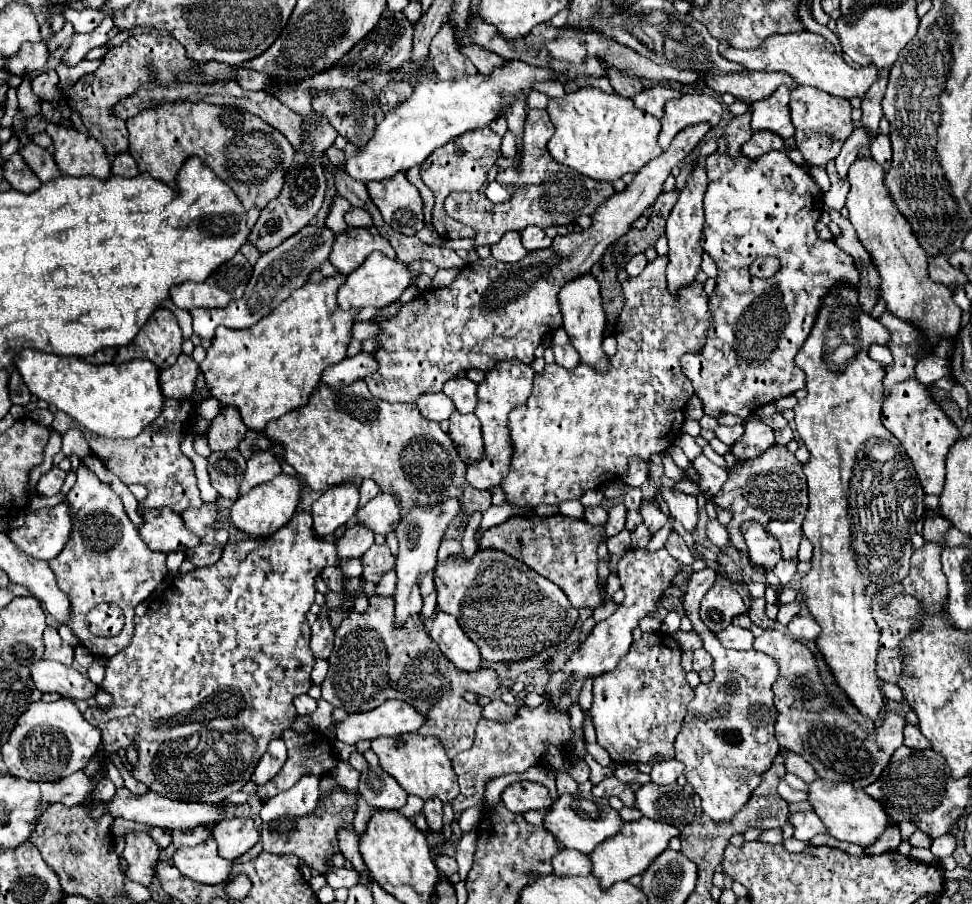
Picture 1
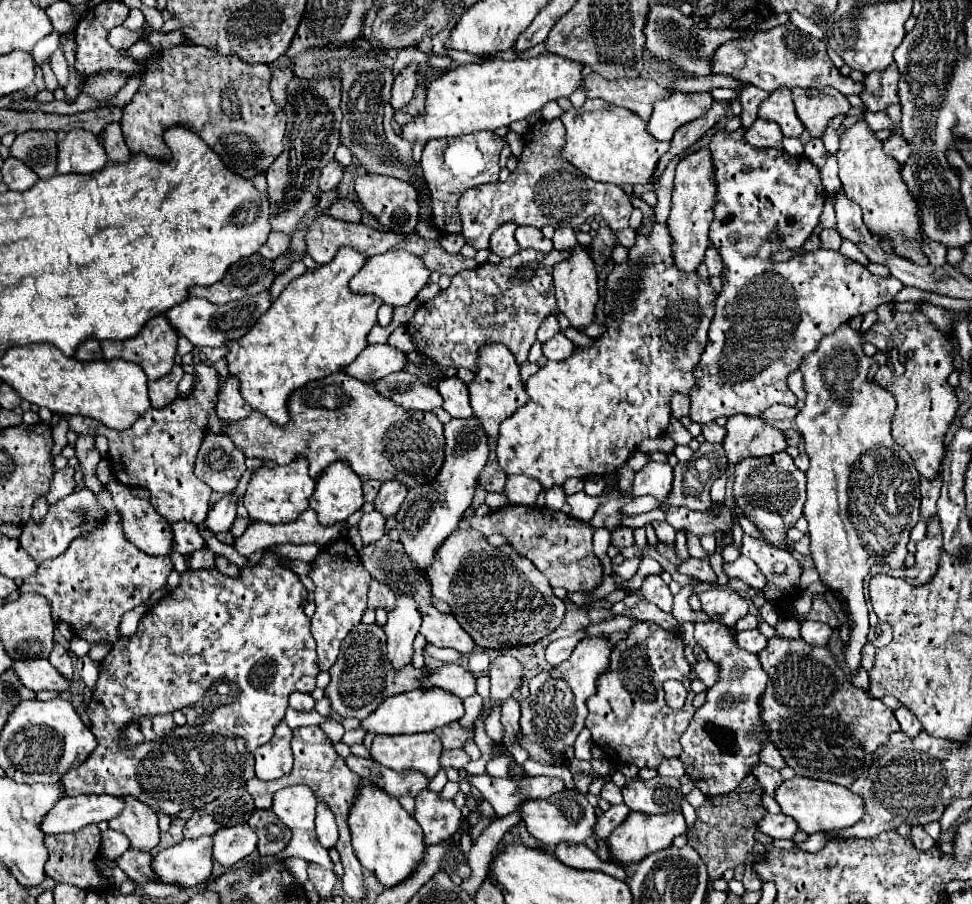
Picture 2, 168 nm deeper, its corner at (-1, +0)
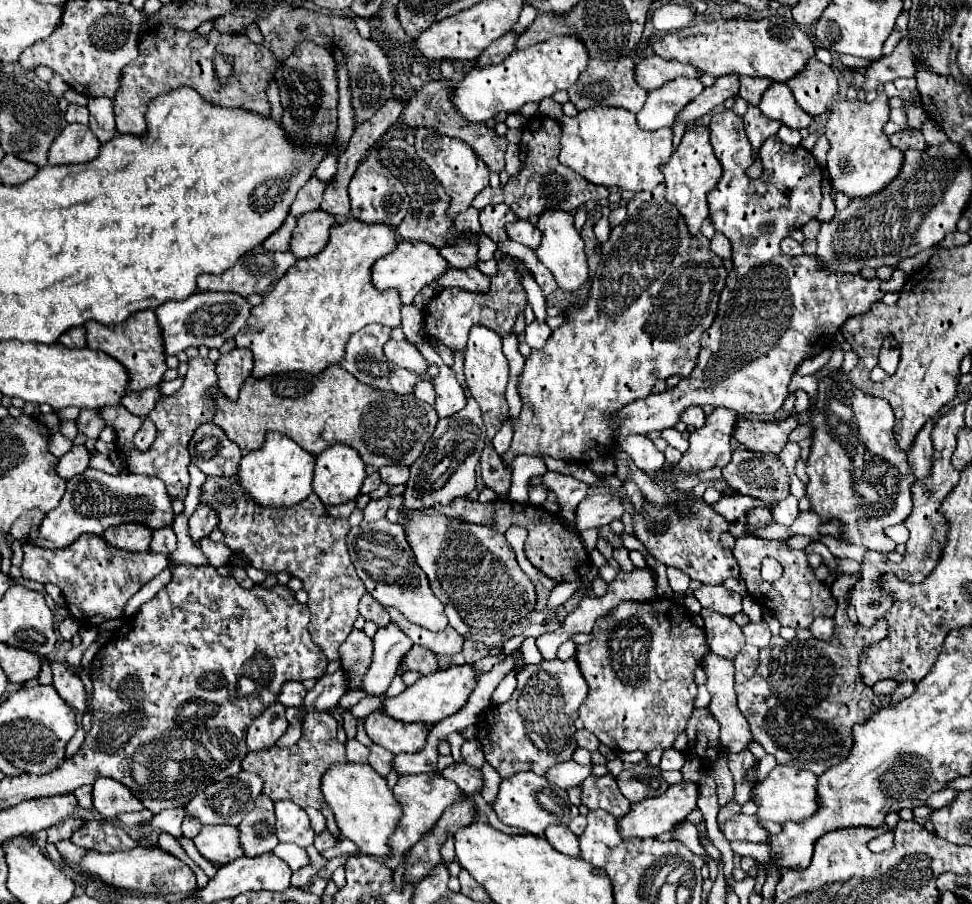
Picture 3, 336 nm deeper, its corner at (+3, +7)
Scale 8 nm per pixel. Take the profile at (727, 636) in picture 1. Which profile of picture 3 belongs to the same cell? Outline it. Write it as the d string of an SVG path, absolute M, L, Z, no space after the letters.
M762 620L762 622L758 622L758 624L746 624L744 628L742 628L742 632L744 632L744 636L746 636L746 642L748 644L752 644L752 646L756 646L756 648L766 648L766 644L770 642L770 628L768 628L768 624Z

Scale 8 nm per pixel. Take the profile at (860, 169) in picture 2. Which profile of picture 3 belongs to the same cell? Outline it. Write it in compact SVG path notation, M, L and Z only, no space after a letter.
M886 94L876 96L870 104L858 100L836 102L836 108L832 108L826 122L826 136L830 140L826 168L834 190L846 194L848 198L868 198L882 192L900 174L904 154L890 146L888 136L882 132L888 122L888 112L890 106Z

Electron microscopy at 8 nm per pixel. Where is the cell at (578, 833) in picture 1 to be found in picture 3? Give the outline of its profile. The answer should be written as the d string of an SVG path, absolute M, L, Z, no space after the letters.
M518 772L512 778L504 778L498 790L498 798L494 802L494 810L504 824L522 828L524 832L530 832L536 836L544 836L550 824L566 826L570 824L572 818L580 814L578 806L570 804L568 790L550 784L544 776L538 776L534 772Z

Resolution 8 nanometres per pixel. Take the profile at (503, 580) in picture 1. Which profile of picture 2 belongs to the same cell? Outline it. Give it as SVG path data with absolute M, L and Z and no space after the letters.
M456 529L438 549L430 571L432 595L450 605L462 629L484 649L508 649L536 643L564 619L564 603L552 593L548 579L518 555L512 545L494 547L474 529Z

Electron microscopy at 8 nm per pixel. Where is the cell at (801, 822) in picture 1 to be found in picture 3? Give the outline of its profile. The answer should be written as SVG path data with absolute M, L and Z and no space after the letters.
M736 814L734 818L726 820L720 830L724 832L726 840L750 840L750 842L760 842L770 838L770 832L760 824L760 818L754 816L744 816Z

